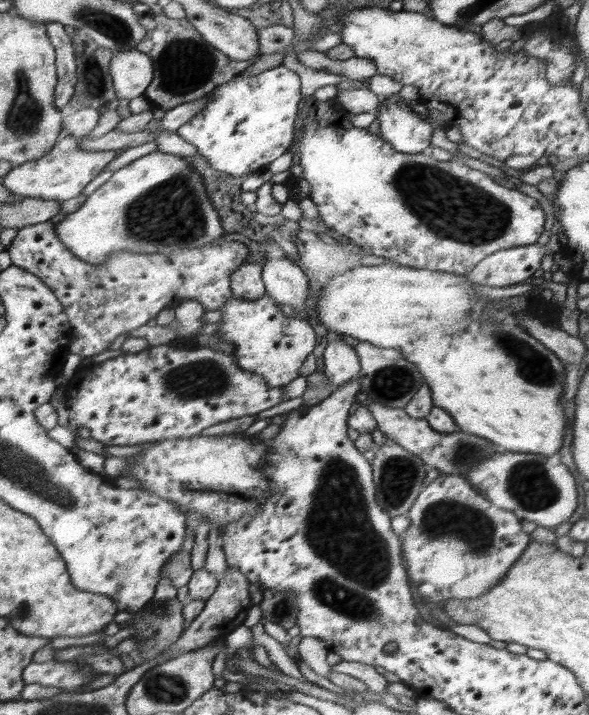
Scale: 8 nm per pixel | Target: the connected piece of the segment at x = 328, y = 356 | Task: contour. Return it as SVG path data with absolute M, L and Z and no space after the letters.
M331 336L324 352L324 374L333 389L349 382L360 372L354 343L346 336Z

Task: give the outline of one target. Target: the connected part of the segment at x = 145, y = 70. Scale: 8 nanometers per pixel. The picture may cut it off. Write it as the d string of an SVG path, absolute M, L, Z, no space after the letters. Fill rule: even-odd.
M138 49L116 52L109 68L116 96L130 100L144 96L152 82L153 70L150 56Z

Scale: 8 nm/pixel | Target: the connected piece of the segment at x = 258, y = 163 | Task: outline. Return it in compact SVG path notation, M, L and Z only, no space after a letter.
M284 65L266 70L260 74L238 74L218 86L212 94L210 104L198 112L191 122L184 124L176 133L193 144L197 153L208 159L210 167L234 177L249 175L265 169L270 162L288 151L294 138L294 122L298 114L298 102L302 100L301 78L296 71Z

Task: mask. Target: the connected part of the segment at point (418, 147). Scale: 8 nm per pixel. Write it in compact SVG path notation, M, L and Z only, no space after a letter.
M397 94L383 98L376 116L380 119L381 137L389 142L394 150L404 154L420 154L432 144L433 126L421 120L422 118L416 112L412 112L408 104L398 98Z

